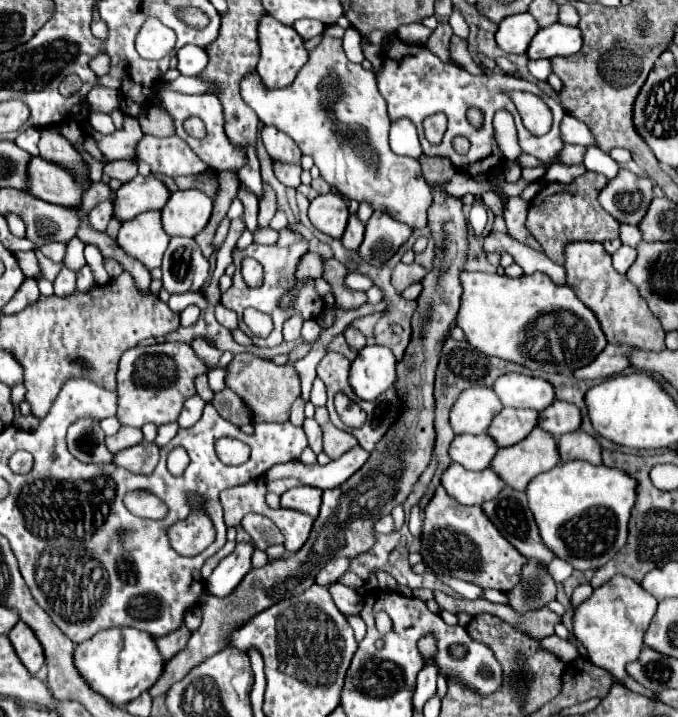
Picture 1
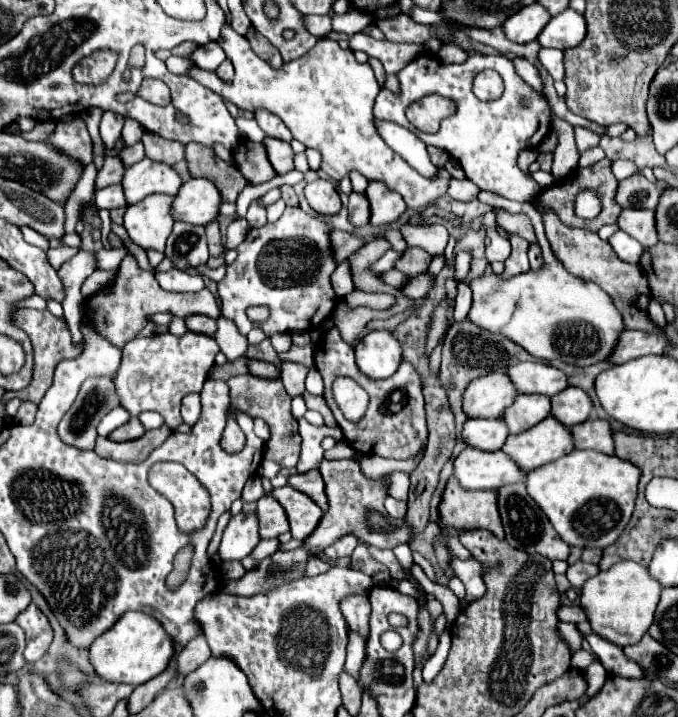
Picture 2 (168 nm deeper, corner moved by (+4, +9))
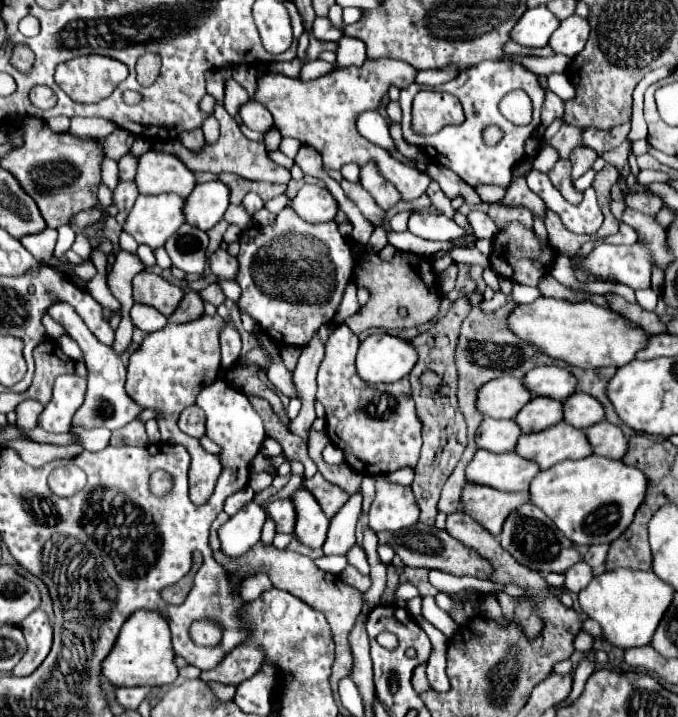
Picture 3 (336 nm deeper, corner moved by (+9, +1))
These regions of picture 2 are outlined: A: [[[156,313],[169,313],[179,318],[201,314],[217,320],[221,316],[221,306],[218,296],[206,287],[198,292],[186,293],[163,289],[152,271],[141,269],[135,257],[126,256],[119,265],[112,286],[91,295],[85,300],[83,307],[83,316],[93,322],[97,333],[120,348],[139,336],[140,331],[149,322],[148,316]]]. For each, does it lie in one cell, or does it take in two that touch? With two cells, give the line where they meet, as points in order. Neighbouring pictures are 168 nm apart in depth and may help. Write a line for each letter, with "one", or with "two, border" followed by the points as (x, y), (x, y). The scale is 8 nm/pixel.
A: one

